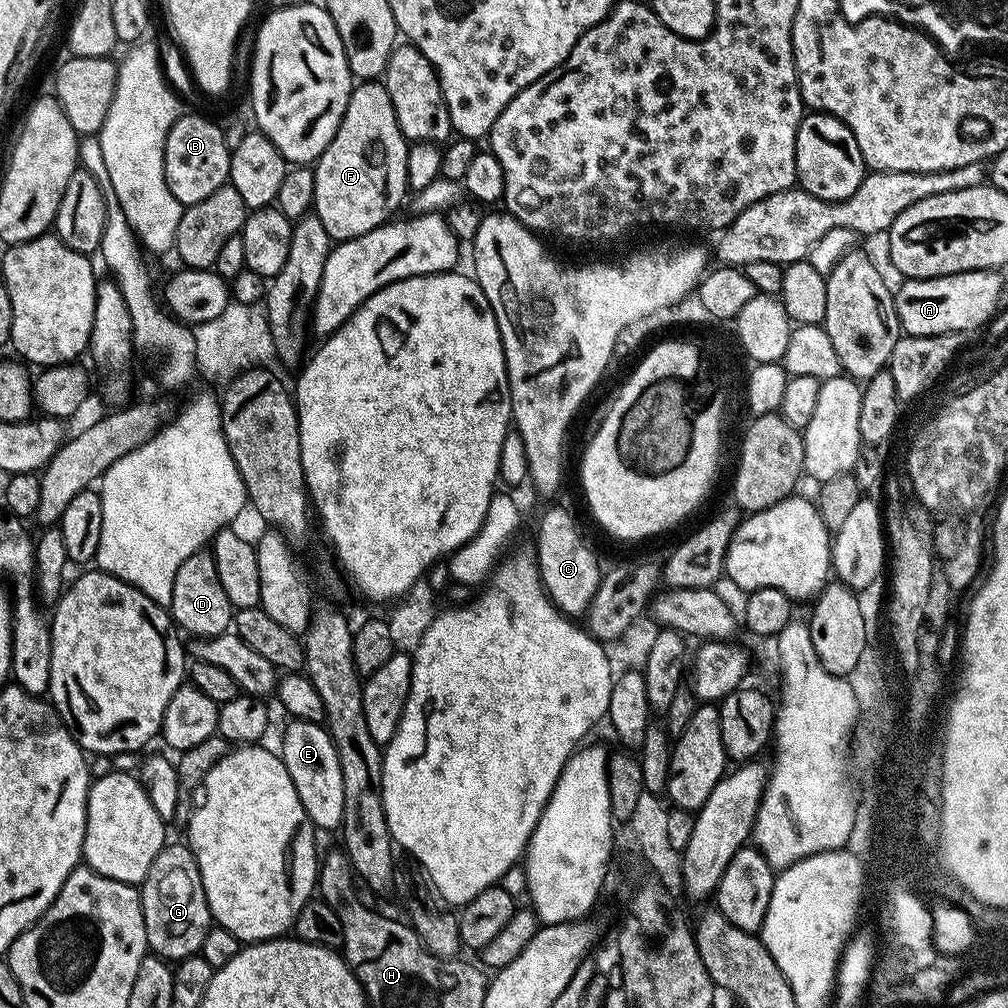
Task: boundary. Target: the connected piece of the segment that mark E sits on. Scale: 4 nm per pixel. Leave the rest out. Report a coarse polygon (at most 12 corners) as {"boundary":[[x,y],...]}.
{"boundary":[[291,719],[280,757],[321,831],[344,821],[341,762],[327,729]]}

